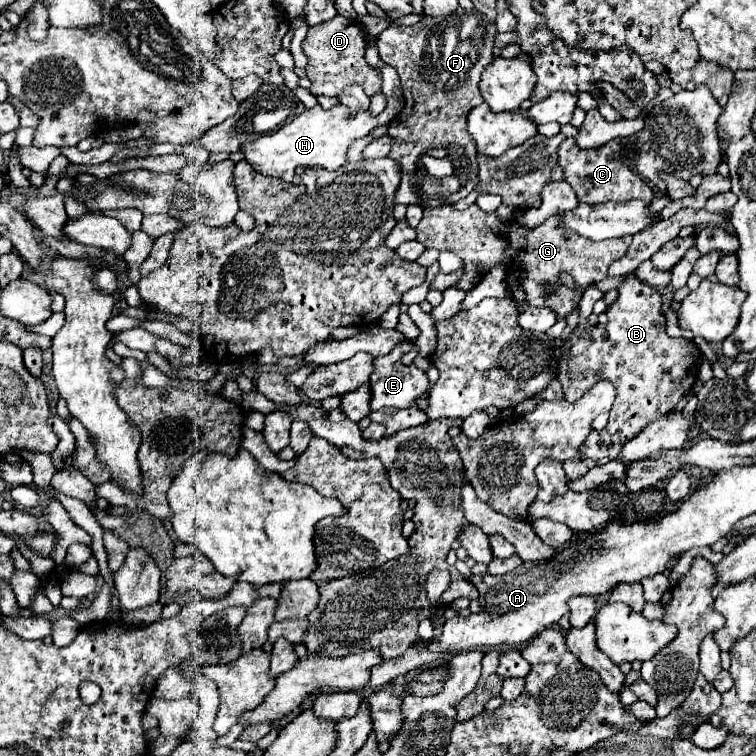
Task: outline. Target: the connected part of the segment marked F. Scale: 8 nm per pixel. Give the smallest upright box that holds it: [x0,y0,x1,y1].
[377,11,495,209]

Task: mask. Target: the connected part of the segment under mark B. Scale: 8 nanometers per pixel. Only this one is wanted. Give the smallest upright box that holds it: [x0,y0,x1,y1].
[557,277,701,479]

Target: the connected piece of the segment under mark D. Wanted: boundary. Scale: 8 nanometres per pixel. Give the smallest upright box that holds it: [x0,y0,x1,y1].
[303,15,383,97]

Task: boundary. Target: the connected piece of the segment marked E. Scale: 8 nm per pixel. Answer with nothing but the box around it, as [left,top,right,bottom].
[371,341,431,409]

